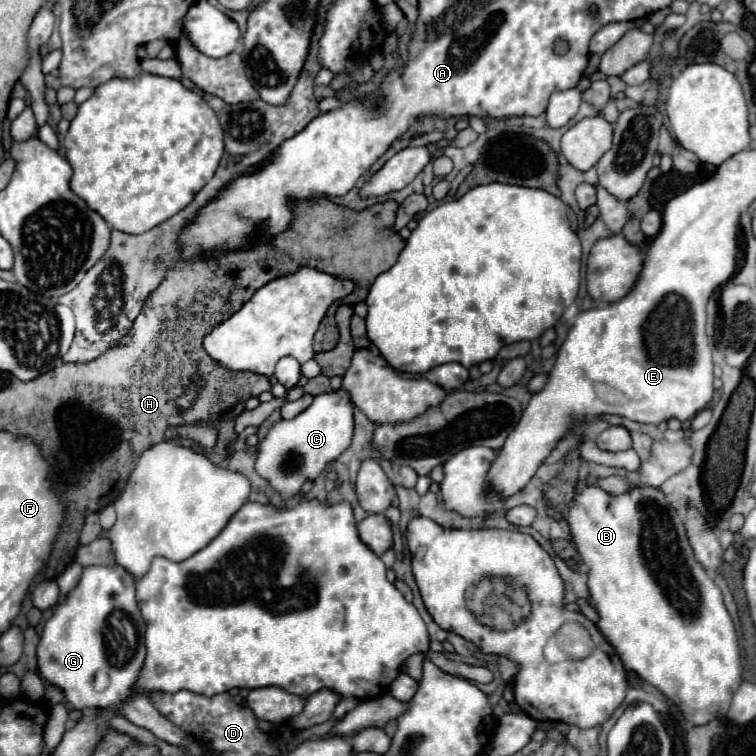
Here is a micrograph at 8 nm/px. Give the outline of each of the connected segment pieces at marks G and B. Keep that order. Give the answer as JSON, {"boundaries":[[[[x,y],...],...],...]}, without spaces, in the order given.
{"boundaries":[[[[91,565],[85,567],[83,577],[79,585],[67,595],[67,601],[59,603],[53,611],[53,617],[45,623],[41,641],[37,645],[37,667],[39,675],[49,683],[63,691],[65,701],[73,709],[103,709],[103,707],[121,707],[123,717],[127,717],[131,723],[149,729],[155,733],[157,739],[175,745],[185,747],[191,741],[191,735],[183,731],[181,727],[173,725],[169,719],[165,719],[149,697],[137,695],[131,699],[131,685],[137,679],[137,673],[141,669],[141,661],[145,659],[145,653],[133,655],[133,665],[113,667],[107,661],[105,649],[103,649],[103,627],[107,623],[107,617],[113,613],[113,609],[125,611],[133,615],[135,624],[139,625],[141,635],[141,621],[143,621],[137,603],[135,603],[135,589],[133,589],[133,575],[129,575],[123,567],[103,567],[103,565]]],[[[583,485],[581,491],[575,495],[571,507],[569,507],[567,521],[569,521],[569,527],[571,527],[571,535],[573,535],[573,541],[577,545],[579,557],[589,569],[589,583],[587,585],[589,585],[595,609],[599,613],[597,627],[605,635],[605,639],[615,647],[615,651],[619,653],[625,669],[637,673],[645,683],[657,687],[667,699],[671,699],[677,705],[681,715],[693,725],[707,725],[709,721],[713,721],[717,717],[723,717],[729,711],[733,693],[739,689],[739,685],[743,681],[743,677],[741,677],[743,675],[743,665],[741,665],[741,655],[739,655],[739,639],[737,639],[733,621],[731,621],[731,617],[729,617],[729,613],[727,613],[727,609],[723,605],[721,591],[717,589],[713,579],[707,575],[707,571],[693,559],[693,551],[691,551],[685,527],[679,521],[679,517],[675,515],[675,511],[671,509],[671,505],[667,503],[667,497],[659,489],[653,489],[653,487],[635,487],[629,493],[623,493],[619,497],[611,497],[603,489],[599,489],[597,485]]]]}

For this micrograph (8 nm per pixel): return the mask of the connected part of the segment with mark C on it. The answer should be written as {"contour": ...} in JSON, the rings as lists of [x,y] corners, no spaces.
{"contour":[[[339,391],[321,393],[311,407],[293,419],[277,421],[257,445],[255,471],[281,495],[283,501],[295,497],[305,481],[317,479],[349,445],[353,437],[353,403],[349,395]]]}

